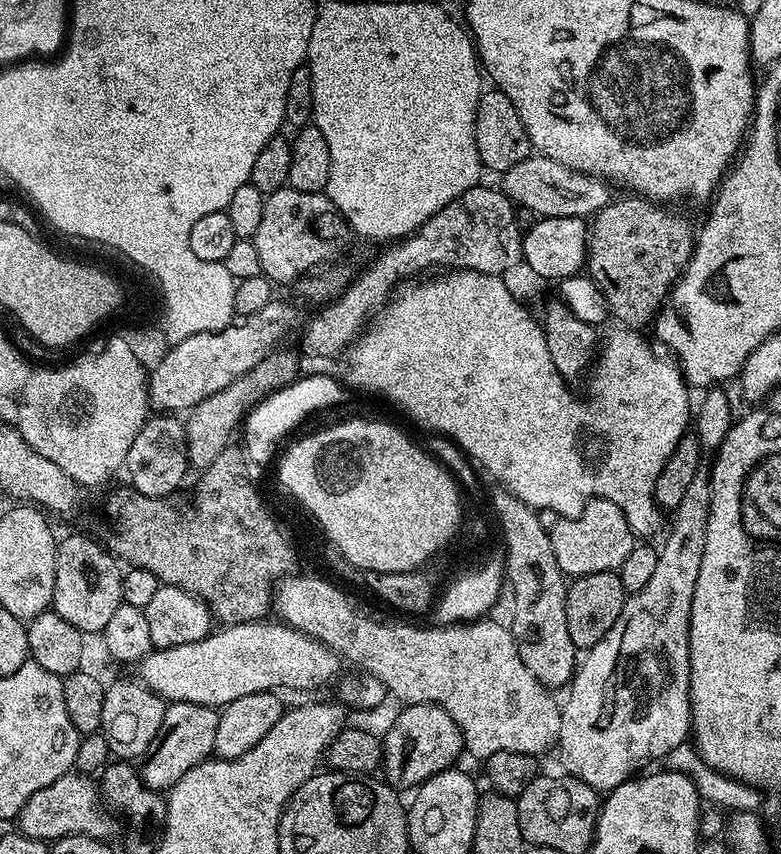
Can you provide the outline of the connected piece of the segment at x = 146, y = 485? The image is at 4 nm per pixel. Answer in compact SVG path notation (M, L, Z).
M156 414L151 417L144 425L142 430L138 430L138 438L134 438L134 446L124 459L124 468L128 472L127 483L143 496L155 496L157 498L171 497L171 492L184 480L184 475L190 472L188 462L188 439L184 433L184 424L176 421L177 417L172 414Z

